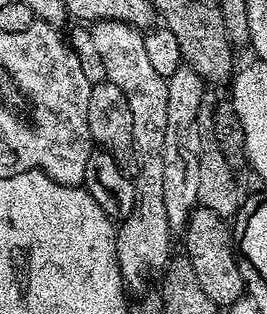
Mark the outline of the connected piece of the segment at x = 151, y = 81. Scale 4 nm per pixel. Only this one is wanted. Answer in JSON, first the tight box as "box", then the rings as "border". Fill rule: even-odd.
{"box":[91,20,171,293],"border":[[[99,20],[92,25],[91,31],[95,42],[96,52],[99,53],[100,61],[103,62],[103,67],[106,71],[105,79],[110,80],[115,86],[119,86],[119,90],[123,90],[123,98],[127,98],[127,107],[131,109],[133,154],[135,157],[135,169],[137,168],[137,176],[135,175],[135,183],[137,185],[137,205],[129,218],[120,221],[119,227],[117,228],[117,265],[121,271],[121,279],[124,281],[126,289],[128,289],[130,293],[139,292],[148,284],[149,279],[151,279],[153,275],[154,279],[154,277],[164,269],[165,265],[168,264],[171,259],[171,253],[169,253],[169,237],[171,237],[171,231],[167,220],[167,205],[163,202],[163,138],[167,138],[167,86],[169,85],[169,82],[166,77],[159,75],[159,73],[152,68],[151,61],[147,59],[145,37],[138,31],[138,29],[133,28],[130,24],[124,24],[123,22]]]}

